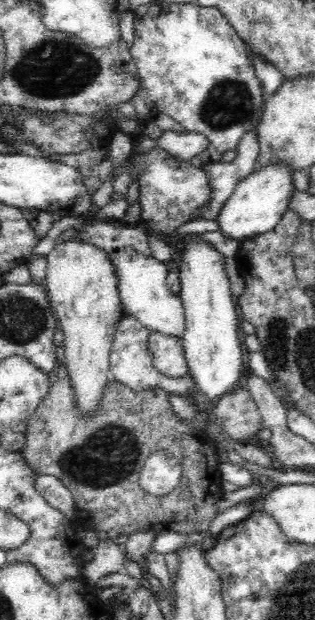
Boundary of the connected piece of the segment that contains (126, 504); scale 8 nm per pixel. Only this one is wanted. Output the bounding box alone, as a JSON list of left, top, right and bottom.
[19,366,224,546]

